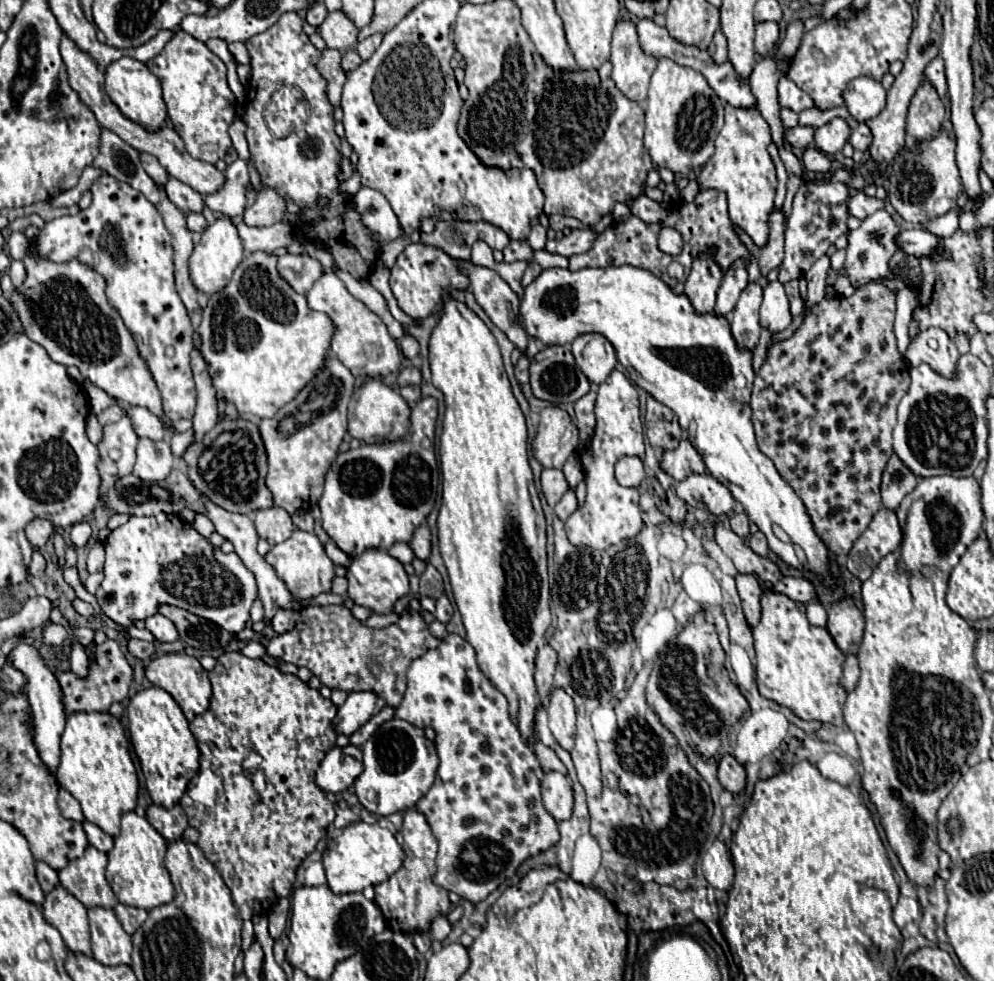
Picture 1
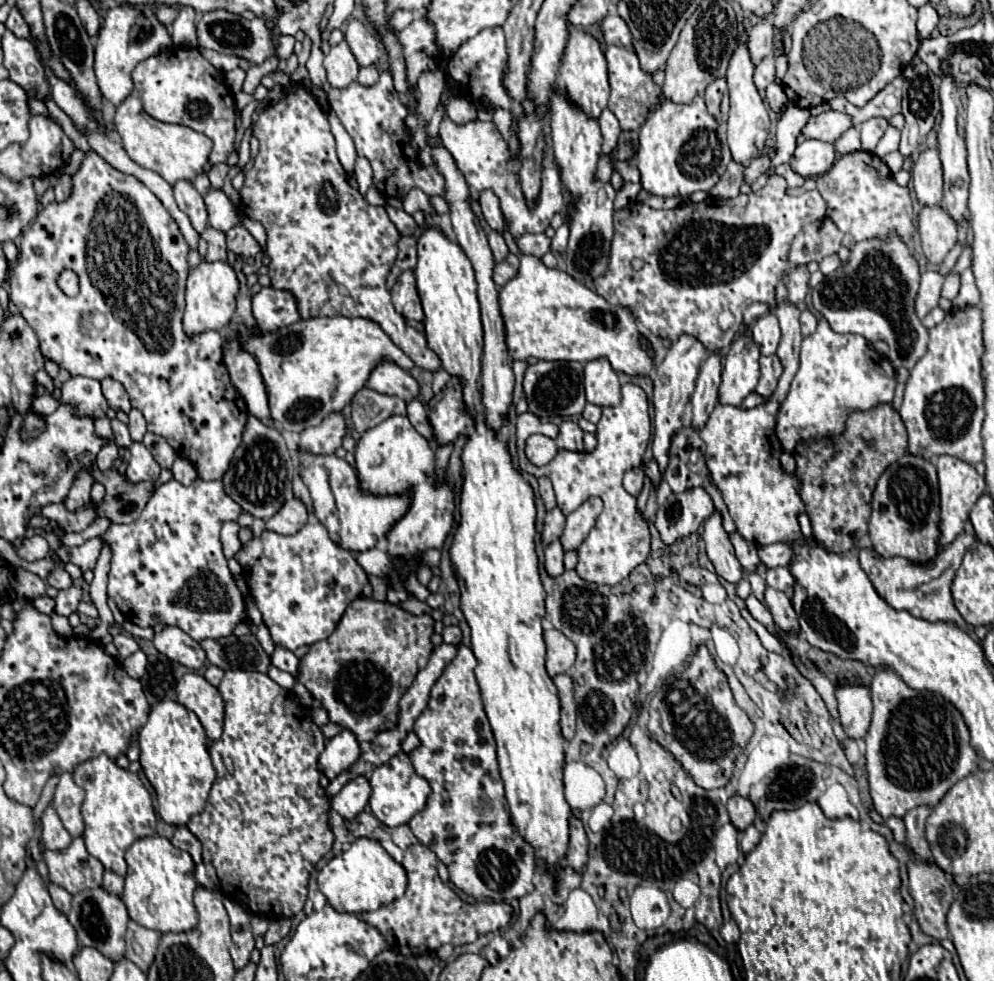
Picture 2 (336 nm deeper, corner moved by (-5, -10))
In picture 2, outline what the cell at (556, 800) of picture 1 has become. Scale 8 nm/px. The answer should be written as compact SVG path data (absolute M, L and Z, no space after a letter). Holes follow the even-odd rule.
M570 817L570 843L568 843L568 853L566 853L566 863L574 867L576 871L582 871L586 865L586 855L588 855L588 837L584 831L584 825L578 817Z

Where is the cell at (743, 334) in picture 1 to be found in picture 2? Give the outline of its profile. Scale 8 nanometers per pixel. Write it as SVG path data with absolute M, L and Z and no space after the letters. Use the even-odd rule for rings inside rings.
M740 337L732 341L726 353L722 383L720 383L720 403L740 407L742 399L754 391L760 377L760 347L752 337Z

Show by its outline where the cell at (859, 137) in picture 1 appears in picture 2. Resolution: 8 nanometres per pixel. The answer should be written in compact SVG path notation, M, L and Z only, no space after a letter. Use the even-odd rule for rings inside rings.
M868 119L860 125L860 135L862 135L862 149L868 153L874 153L878 141L882 139L884 131L888 127L886 119Z

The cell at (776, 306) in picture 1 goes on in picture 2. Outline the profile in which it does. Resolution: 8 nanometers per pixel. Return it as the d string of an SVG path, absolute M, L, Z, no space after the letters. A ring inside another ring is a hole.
M766 313L756 319L752 327L752 337L760 347L762 355L772 355L778 349L780 343L780 325L774 313Z

